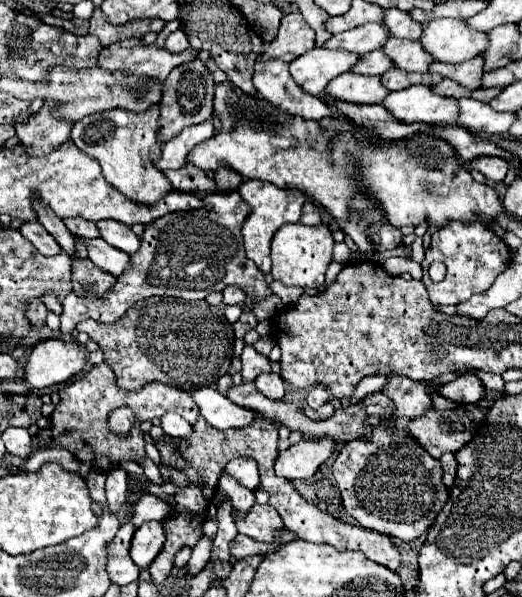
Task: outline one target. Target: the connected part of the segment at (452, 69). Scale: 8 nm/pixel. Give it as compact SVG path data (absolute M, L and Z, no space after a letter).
M471 58L461 64L443 64L443 62L433 62L429 66L429 72L439 72L445 78L451 78L471 90L481 86L481 76L483 76L483 58Z

